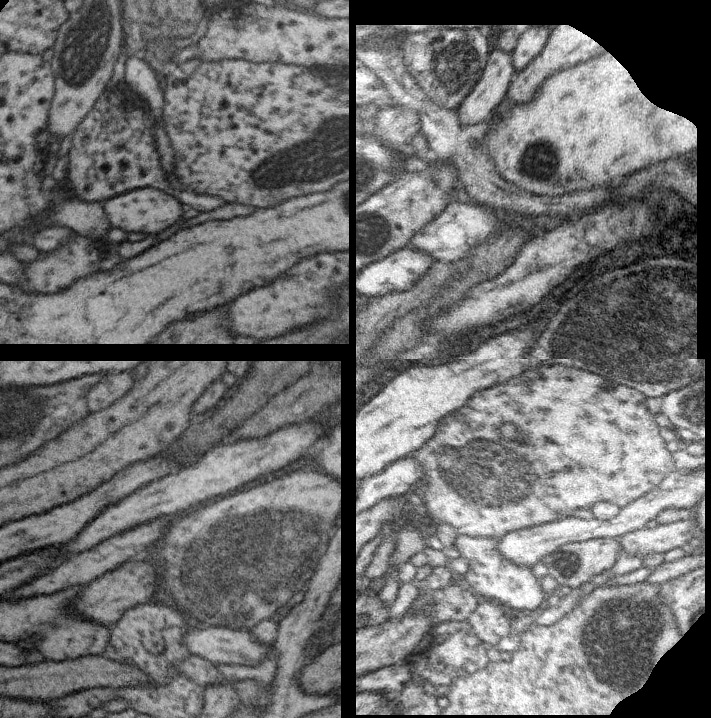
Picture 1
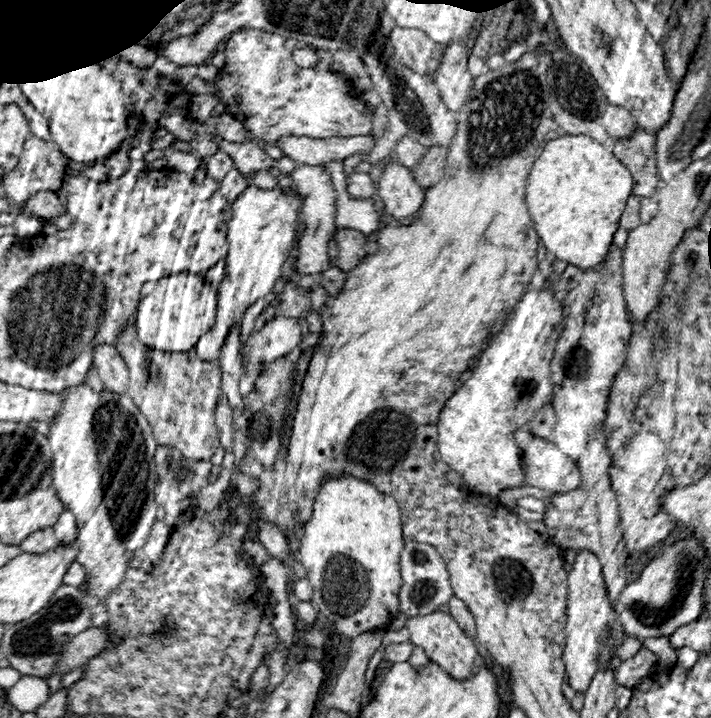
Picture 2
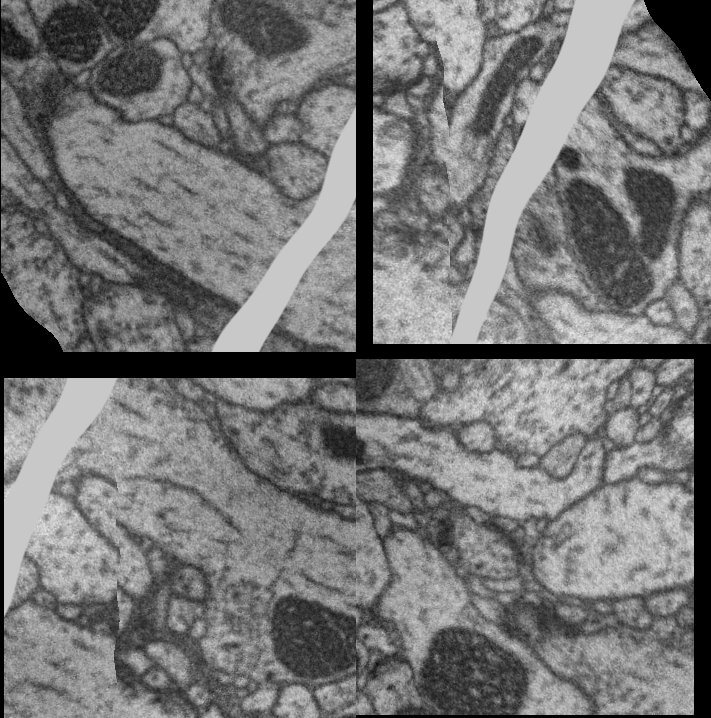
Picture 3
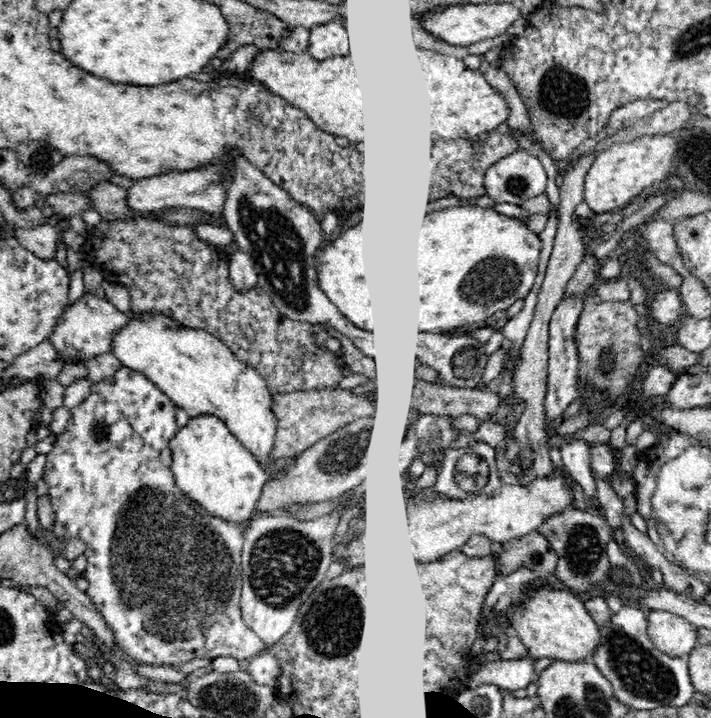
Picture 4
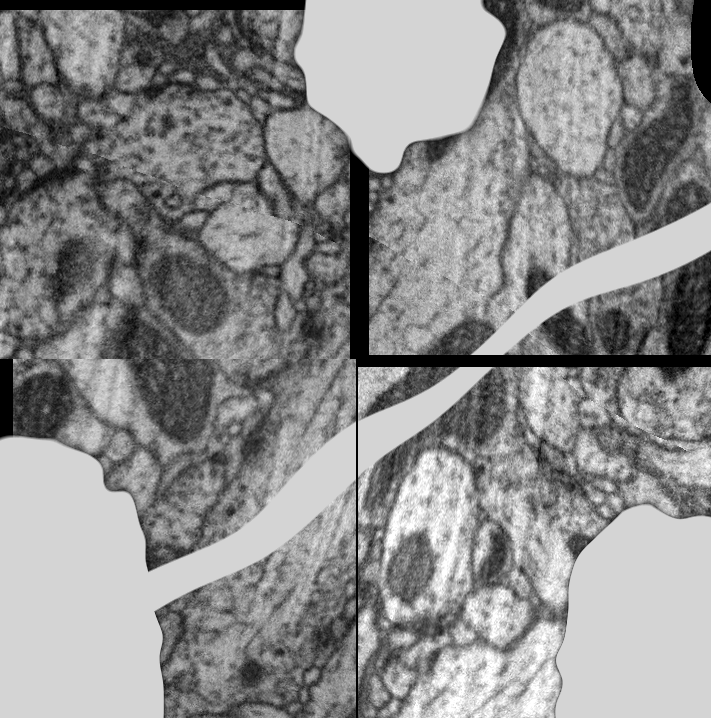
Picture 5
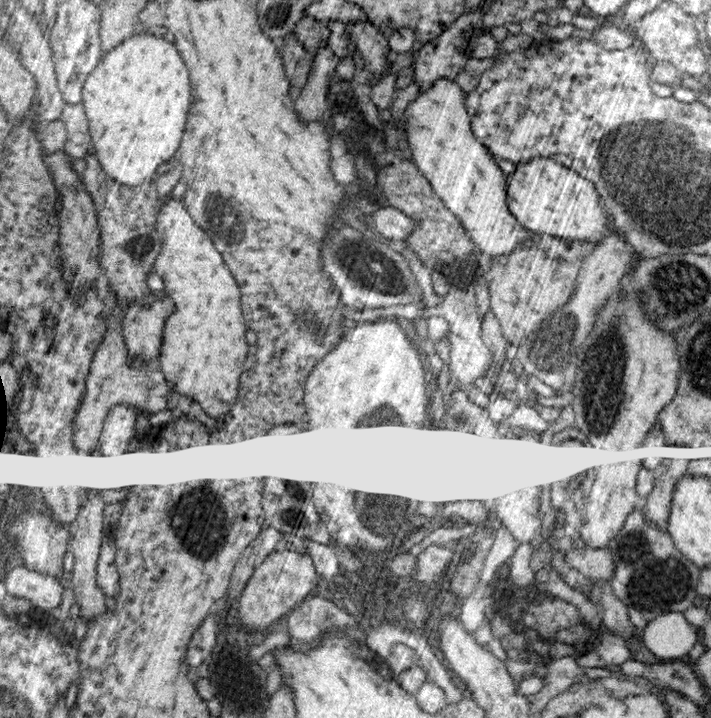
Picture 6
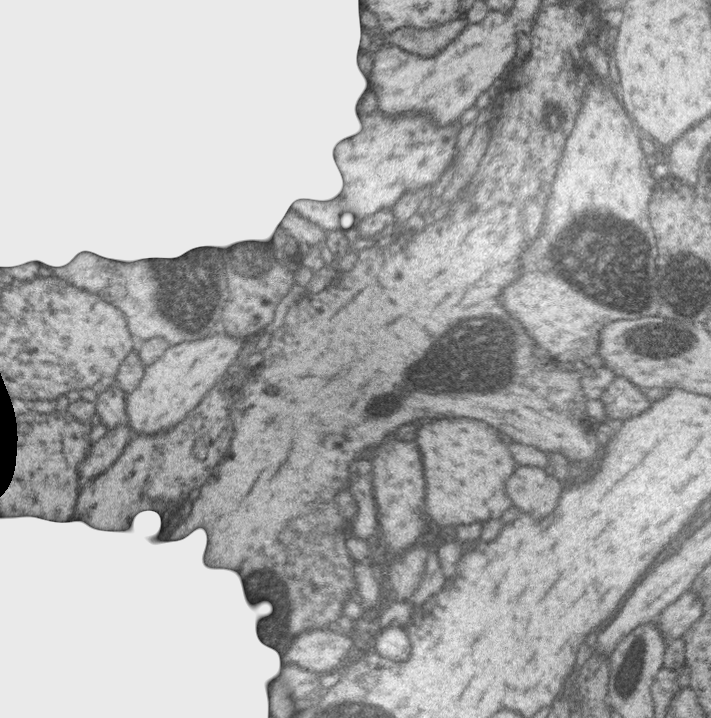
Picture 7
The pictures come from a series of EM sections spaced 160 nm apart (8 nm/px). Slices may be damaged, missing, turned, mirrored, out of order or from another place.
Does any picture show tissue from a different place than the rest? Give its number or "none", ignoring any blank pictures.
1

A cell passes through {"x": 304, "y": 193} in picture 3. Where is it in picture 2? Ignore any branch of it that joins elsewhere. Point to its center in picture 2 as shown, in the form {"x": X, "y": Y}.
{"x": 440, "y": 635}

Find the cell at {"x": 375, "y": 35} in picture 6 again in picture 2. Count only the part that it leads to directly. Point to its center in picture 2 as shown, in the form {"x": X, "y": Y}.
{"x": 313, "y": 182}

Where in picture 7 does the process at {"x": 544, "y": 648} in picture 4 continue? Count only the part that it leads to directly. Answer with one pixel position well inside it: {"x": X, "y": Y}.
{"x": 175, "y": 385}

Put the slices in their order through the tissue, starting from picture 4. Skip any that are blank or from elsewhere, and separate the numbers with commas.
4, 6, 2, 5, 7, 3

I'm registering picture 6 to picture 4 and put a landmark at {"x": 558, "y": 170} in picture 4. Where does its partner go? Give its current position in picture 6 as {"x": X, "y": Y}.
{"x": 267, "y": 533}

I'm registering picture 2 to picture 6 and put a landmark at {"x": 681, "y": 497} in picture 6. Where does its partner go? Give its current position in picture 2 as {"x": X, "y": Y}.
{"x": 28, "y": 589}

